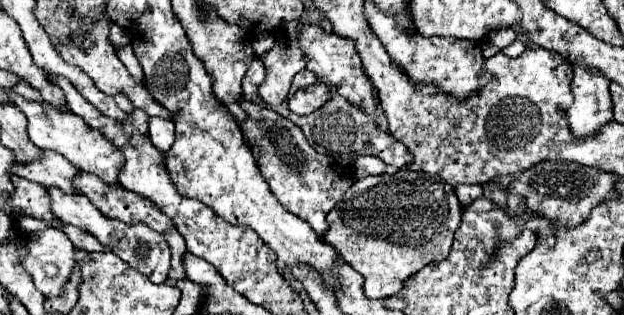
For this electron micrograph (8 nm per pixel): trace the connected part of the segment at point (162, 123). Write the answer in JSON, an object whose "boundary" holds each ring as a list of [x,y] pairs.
{"boundary":[[[151,117],[151,121],[149,121],[149,137],[151,137],[151,143],[159,151],[167,151],[171,147],[173,135],[175,135],[175,127],[173,127],[173,123],[169,119]]]}

